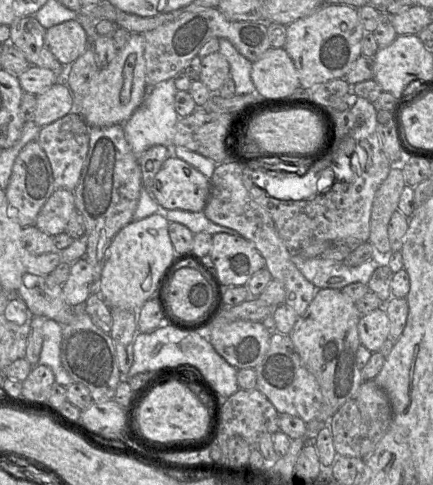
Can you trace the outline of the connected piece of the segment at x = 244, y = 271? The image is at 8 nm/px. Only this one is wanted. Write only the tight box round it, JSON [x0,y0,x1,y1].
[208,233,265,290]

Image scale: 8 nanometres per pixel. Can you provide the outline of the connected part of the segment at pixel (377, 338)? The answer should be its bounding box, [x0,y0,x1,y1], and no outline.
[358,307,390,353]

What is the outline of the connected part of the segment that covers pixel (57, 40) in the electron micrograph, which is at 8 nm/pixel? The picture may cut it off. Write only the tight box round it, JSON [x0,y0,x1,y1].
[45,20,90,67]

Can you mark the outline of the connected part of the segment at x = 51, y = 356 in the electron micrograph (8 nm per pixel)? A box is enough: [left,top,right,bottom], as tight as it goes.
[38,319,74,387]

